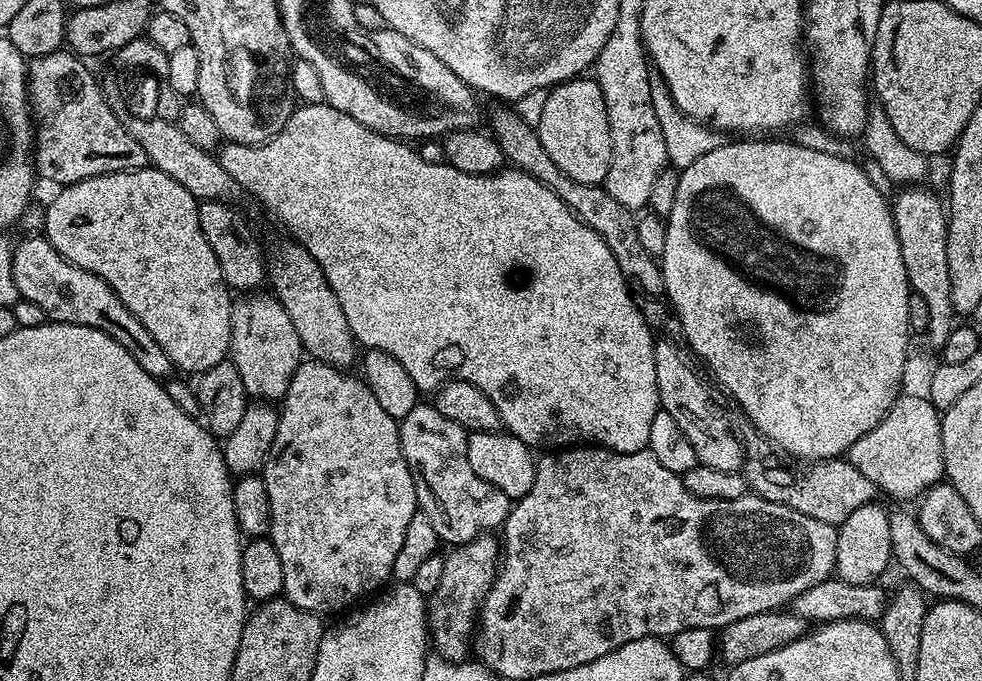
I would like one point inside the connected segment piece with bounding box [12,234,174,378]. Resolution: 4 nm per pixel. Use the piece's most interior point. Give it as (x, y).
(68, 294)

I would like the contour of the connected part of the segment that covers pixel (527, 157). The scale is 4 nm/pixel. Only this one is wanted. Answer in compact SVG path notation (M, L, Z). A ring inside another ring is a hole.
M496 107L500 108L496 108L492 112L490 134L498 142L498 146L502 146L505 161L511 167L538 178L538 182L542 182L550 190L554 190L554 194L558 194L558 198L562 198L562 202L566 202L566 206L581 222L590 226L590 230L594 230L600 235L602 242L606 242L606 246L610 246L624 279L628 281L629 289L635 290L637 293L640 291L644 296L663 297L665 295L664 269L654 257L646 254L646 249L640 245L638 226L636 225L637 217L634 212L626 206L622 206L621 202L611 196L604 186L574 182L574 178L562 174L562 170L558 170L558 166L554 166L550 154L546 154L546 146L540 144L540 135L536 133L535 127L522 122L522 118L515 110L508 109L507 112L504 109L507 107Z

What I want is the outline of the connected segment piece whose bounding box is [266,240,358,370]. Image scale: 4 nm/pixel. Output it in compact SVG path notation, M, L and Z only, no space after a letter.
M293 240L286 242L279 248L279 254L274 259L271 257L266 266L271 293L289 315L294 330L298 331L300 344L309 357L341 370L349 369L355 358L357 361L358 346L342 313L342 306L338 304L337 296L329 288L327 278L310 252Z

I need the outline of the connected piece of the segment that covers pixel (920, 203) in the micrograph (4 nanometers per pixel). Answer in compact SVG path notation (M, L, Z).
M908 186L891 201L892 221L898 234L898 246L902 250L902 262L906 266L908 287L915 295L926 302L928 311L928 326L926 335L933 344L933 349L939 350L950 338L950 330L957 326L958 314L954 310L954 301L950 299L950 262L946 258L948 245L948 213L945 205L932 192L927 192L924 186Z

